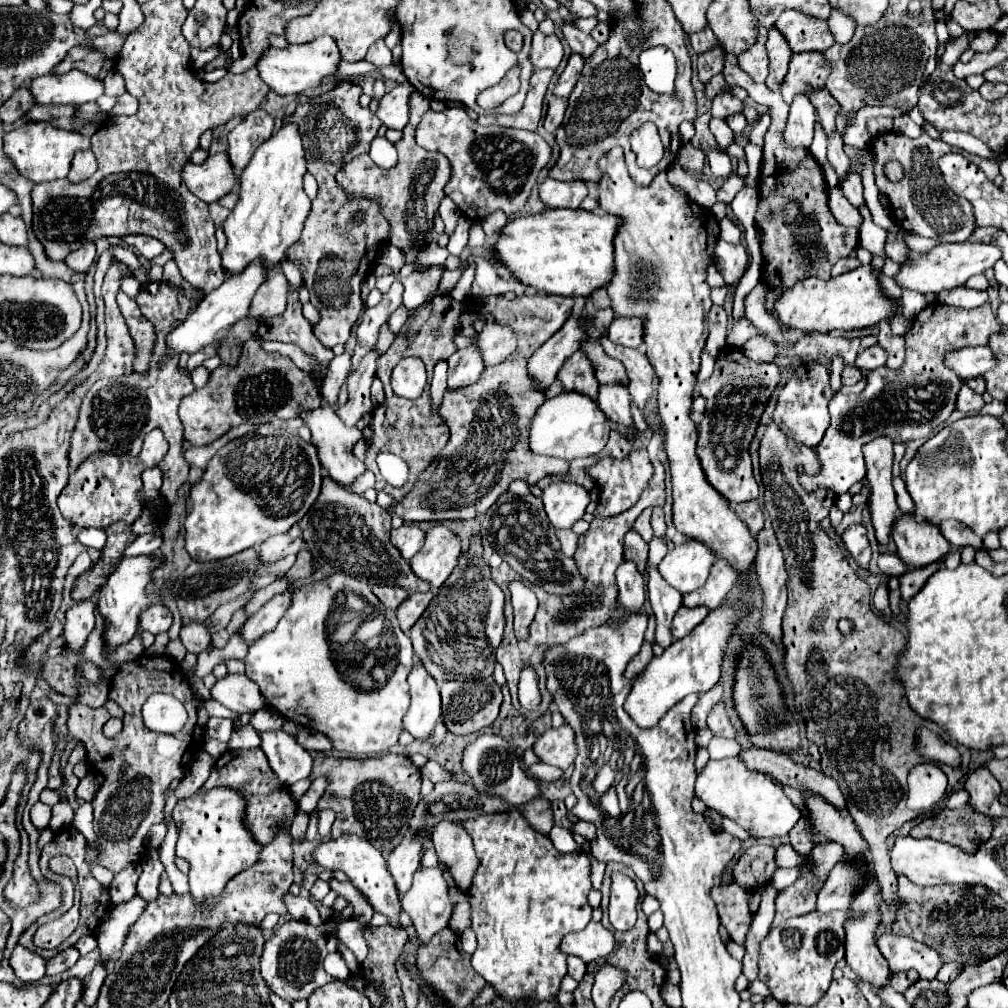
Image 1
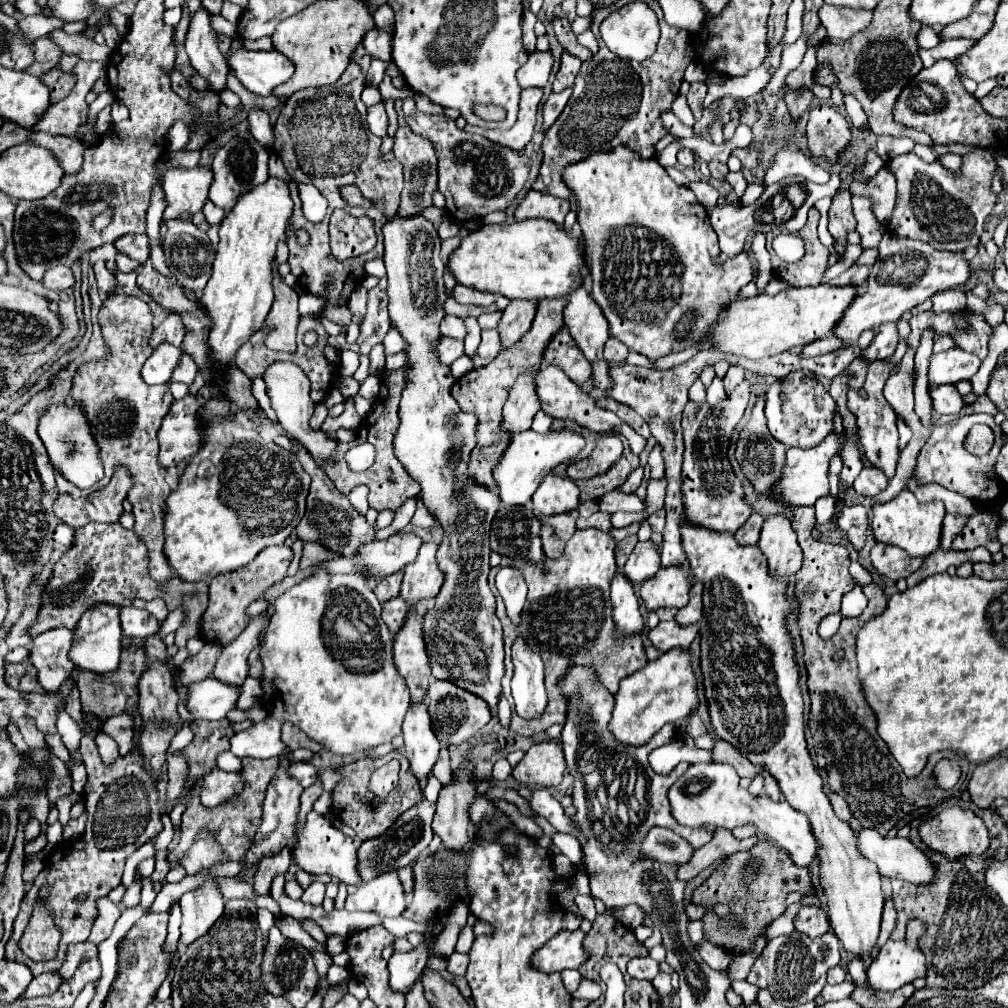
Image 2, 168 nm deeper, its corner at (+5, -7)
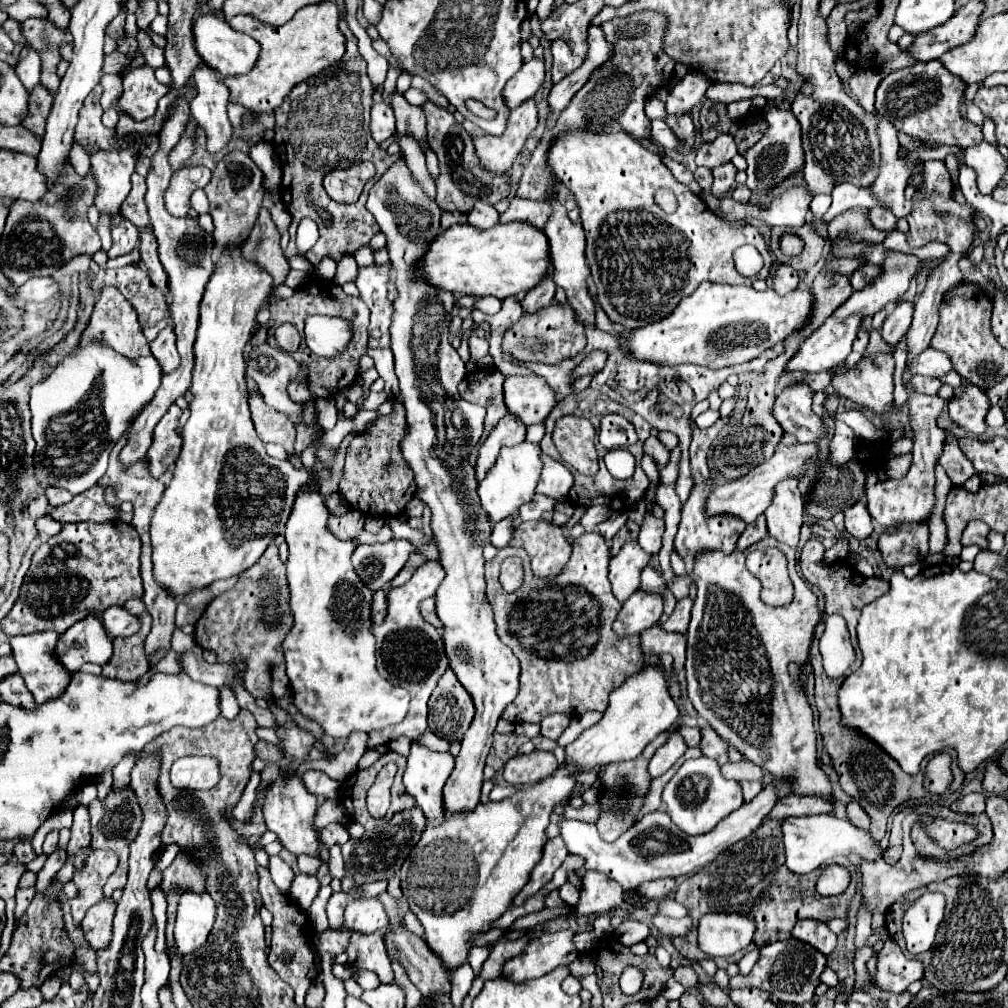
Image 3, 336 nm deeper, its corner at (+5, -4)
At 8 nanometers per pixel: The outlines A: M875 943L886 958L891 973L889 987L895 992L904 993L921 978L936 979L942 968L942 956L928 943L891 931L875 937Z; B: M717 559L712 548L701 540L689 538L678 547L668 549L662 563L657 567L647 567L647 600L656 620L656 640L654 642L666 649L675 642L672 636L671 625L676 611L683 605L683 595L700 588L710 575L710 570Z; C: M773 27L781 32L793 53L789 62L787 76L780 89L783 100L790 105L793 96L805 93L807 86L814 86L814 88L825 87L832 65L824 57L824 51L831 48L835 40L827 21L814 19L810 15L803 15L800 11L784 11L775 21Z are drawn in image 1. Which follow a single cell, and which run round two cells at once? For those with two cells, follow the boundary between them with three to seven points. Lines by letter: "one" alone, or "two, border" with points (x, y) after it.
A: two, border (891, 973), (913, 969), (919, 978)
B: two, border (657, 568), (659, 573), (682, 595)
C: two, border (823, 53), (821, 51), (807, 50), (793, 54)

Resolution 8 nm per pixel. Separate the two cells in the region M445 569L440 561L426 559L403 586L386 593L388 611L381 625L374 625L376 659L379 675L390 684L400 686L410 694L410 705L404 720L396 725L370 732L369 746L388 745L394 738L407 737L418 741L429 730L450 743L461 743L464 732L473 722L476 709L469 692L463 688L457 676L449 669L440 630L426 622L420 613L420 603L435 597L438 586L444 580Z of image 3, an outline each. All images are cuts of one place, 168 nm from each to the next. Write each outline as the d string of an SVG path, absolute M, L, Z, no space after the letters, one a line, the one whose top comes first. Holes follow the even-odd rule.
M426 559L408 582L386 593L386 618L381 625L372 627L376 638L377 670L390 684L400 686L409 692L410 705L401 723L370 732L369 746L388 745L394 738L400 737L418 741L418 738L428 730L428 702L433 689L437 687L439 677L449 669L449 662L441 632L421 617L420 603L426 598L436 596L438 586L445 576L445 569L441 567L440 561Z
M447 669L439 677L437 687L433 689L428 702L428 730L450 743L461 743L464 732L473 722L476 709L469 692L463 688L453 671Z

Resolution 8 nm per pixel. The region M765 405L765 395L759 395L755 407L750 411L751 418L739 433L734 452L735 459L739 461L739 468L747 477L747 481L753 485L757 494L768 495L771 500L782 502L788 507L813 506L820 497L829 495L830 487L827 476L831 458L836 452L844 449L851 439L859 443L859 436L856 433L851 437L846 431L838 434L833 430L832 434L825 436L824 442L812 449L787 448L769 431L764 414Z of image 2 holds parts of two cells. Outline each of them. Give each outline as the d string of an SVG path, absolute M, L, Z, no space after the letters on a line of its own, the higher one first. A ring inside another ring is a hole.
M759 395L755 403L755 407L750 411L751 418L741 429L737 446L735 449L735 459L739 461L739 468L747 477L747 481L753 485L757 494L767 496L770 488L774 487L777 480L781 479L782 467L785 463L785 456L788 448L780 441L777 441L768 429L766 416L764 414L765 395Z
M833 430L832 434L825 436L824 442L812 447L812 449L802 450L799 448L788 448L785 456L785 463L782 467L781 479L777 480L773 488L770 488L768 494L769 498L775 500L775 502L782 502L782 504L788 507L813 506L820 497L829 495L830 487L828 486L827 476L830 460L836 452L840 452L844 449L846 443L850 442L851 439L859 443L859 436L857 433L851 437L846 431L842 434L838 434Z

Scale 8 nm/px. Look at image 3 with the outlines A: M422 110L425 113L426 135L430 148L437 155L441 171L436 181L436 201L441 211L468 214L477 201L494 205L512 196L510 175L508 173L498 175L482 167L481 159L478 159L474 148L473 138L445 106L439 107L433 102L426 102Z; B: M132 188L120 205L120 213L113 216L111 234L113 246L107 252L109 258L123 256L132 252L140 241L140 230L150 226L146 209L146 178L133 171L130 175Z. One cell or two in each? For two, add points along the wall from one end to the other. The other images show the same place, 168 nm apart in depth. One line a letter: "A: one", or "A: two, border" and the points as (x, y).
A: one
B: two, border (119, 215), (130, 221), (139, 231)

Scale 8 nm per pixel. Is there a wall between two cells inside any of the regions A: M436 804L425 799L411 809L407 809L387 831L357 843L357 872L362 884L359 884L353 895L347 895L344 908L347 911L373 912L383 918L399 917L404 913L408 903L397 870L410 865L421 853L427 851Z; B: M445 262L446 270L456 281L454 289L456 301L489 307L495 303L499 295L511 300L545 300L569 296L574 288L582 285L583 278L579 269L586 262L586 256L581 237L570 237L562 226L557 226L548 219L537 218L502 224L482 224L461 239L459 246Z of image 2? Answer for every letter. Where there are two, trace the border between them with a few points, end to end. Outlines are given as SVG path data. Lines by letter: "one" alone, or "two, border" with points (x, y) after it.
A: two, border (395, 872), (389, 871), (379, 874), (362, 883)
B: two, border (456, 284), (470, 286), (478, 291), (493, 293), (496, 296)

